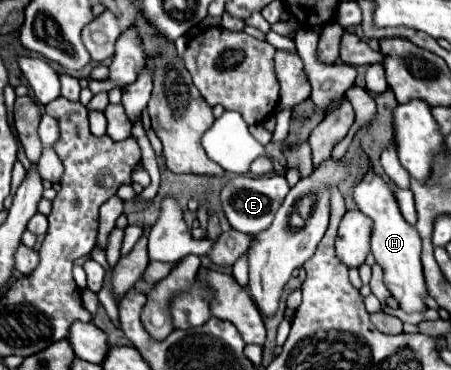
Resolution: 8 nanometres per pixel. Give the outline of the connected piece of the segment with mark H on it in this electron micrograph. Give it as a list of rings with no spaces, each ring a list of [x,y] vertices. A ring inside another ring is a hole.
[[[368,172],[366,178],[354,188],[354,200],[358,208],[374,220],[374,230],[372,230],[372,254],[376,262],[384,270],[384,286],[392,294],[392,298],[398,302],[398,306],[404,312],[426,312],[426,280],[422,276],[422,262],[420,262],[420,236],[414,226],[410,226],[400,210],[398,204],[388,188],[388,184],[376,176],[374,172]]]

